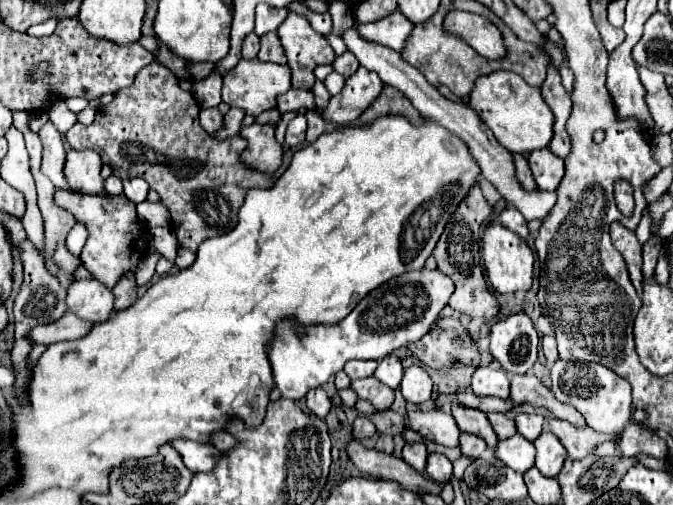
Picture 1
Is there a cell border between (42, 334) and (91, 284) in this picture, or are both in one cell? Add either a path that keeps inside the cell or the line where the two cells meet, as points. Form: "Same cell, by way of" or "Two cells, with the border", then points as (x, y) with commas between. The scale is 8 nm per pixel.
Two cells, with the border (67, 310), (72, 311), (72, 313), (80, 317), (80, 319), (85, 319), (86, 321), (90, 321), (90, 323), (95, 324)

